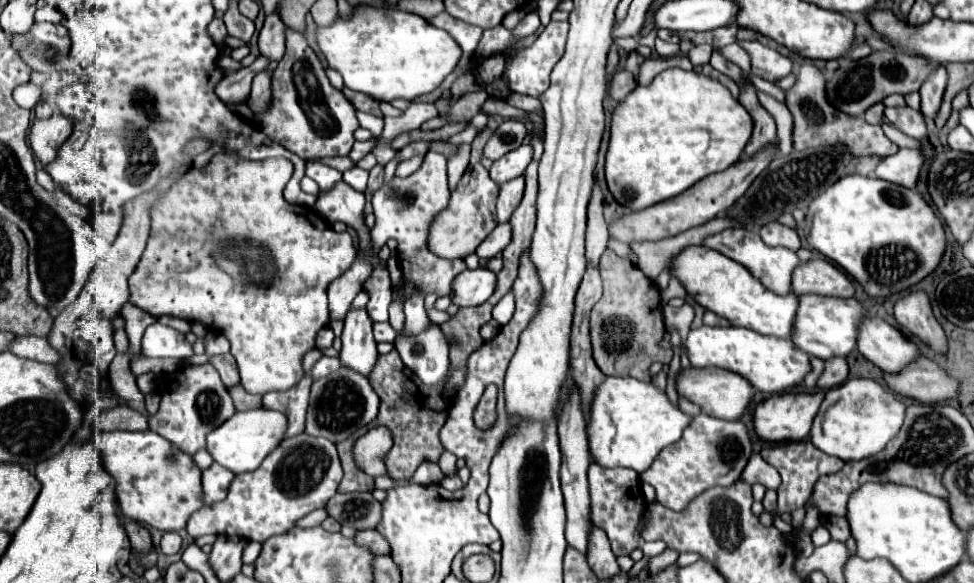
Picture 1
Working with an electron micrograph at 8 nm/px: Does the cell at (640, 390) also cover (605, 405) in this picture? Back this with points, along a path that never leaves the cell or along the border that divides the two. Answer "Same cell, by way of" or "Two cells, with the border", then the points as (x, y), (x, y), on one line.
Same cell, by way of (625, 404)

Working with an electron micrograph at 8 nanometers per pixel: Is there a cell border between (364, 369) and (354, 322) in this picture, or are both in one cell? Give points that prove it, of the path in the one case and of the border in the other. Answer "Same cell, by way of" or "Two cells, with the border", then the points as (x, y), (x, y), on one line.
Same cell, by way of (347, 342)

